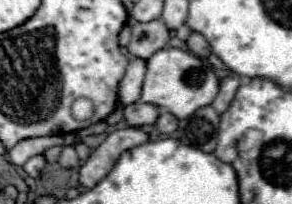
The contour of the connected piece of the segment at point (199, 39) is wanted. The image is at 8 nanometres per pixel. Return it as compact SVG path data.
M193 32L193 34L189 36L187 46L189 46L189 50L191 50L195 56L199 56L199 58L207 58L207 56L211 54L207 40L205 40L201 34L197 34L197 32Z

